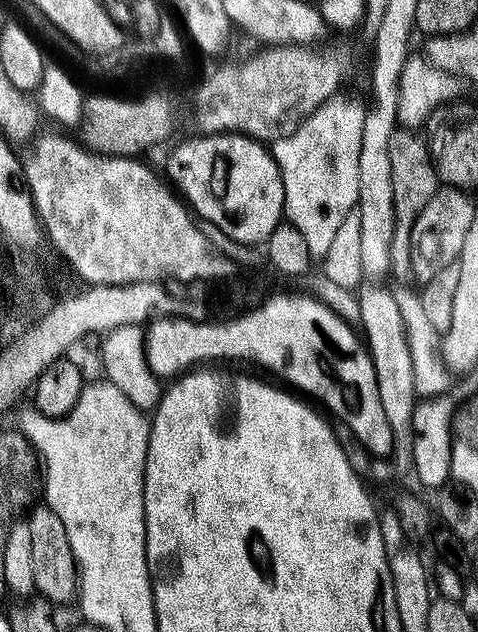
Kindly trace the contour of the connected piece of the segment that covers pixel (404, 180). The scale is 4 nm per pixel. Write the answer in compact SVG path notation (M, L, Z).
M399 128L392 132L388 144L388 156L391 157L393 211L396 214L396 226L393 228L391 255L389 256L391 277L407 282L413 277L411 244L413 242L416 217L424 210L425 204L432 198L440 183L434 163L425 141L415 131Z

